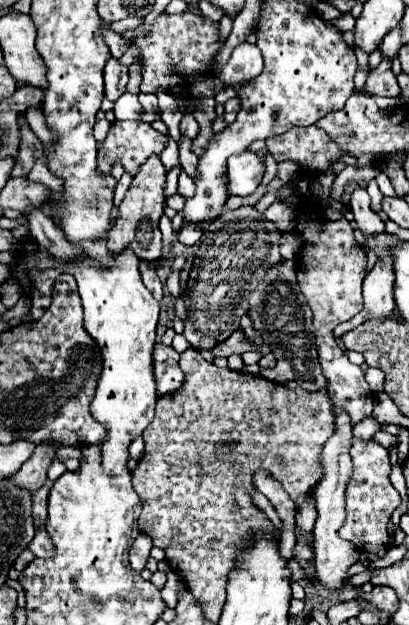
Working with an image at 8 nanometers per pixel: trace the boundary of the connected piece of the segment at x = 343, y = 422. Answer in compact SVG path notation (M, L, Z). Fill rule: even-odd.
M334 407L334 413L336 413L336 431L326 441L324 451L322 451L324 477L318 483L318 487L314 487L314 501L316 501L316 509L318 509L318 519L314 525L316 569L318 569L318 579L330 591L342 587L344 579L348 577L348 567L358 561L358 549L350 541L344 541L338 537L338 529L344 523L344 489L346 489L346 483L352 475L352 461L348 455L350 439L352 439L352 425L350 425L350 417L344 409Z

